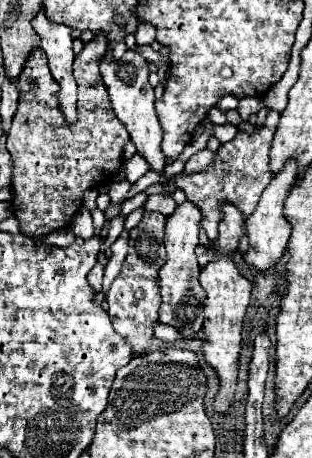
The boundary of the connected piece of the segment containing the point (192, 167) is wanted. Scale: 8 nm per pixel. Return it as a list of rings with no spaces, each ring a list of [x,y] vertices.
[[[205,149],[203,153],[195,153],[195,155],[187,161],[183,173],[187,173],[187,175],[191,175],[191,173],[199,173],[199,171],[203,171],[213,159],[215,159],[215,153],[211,153],[209,149]]]

